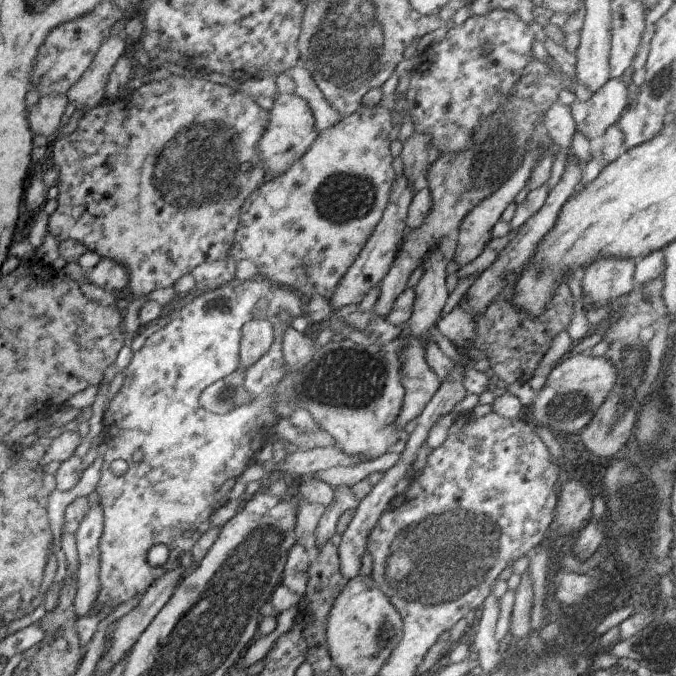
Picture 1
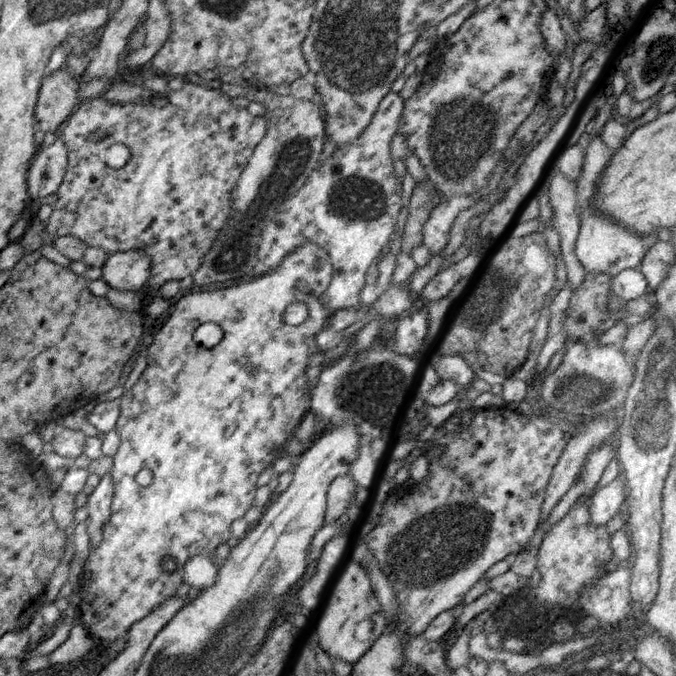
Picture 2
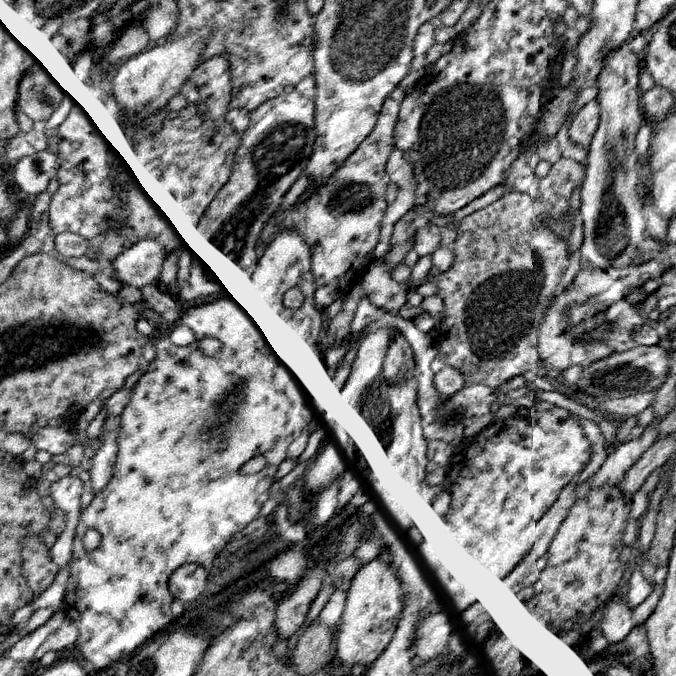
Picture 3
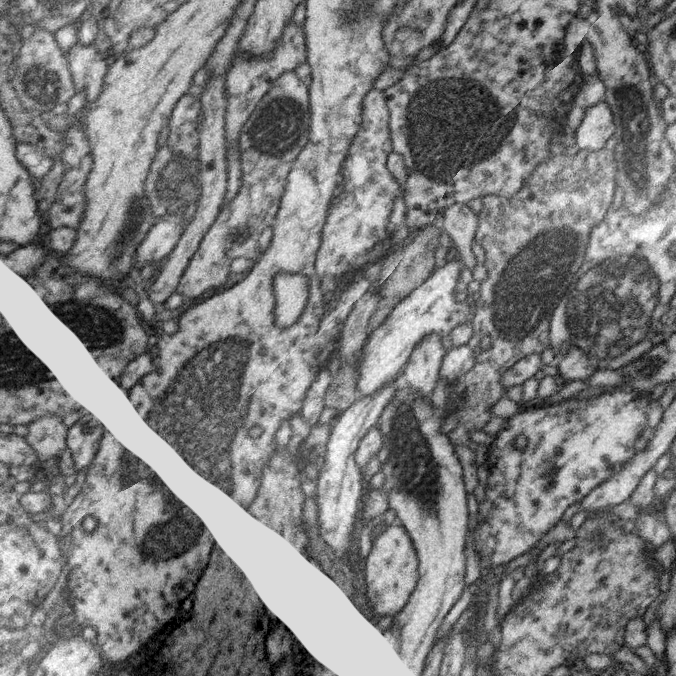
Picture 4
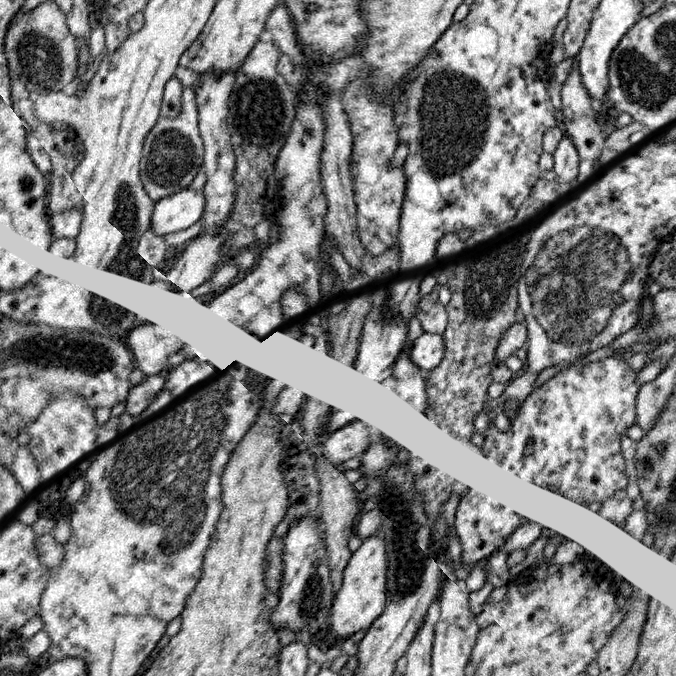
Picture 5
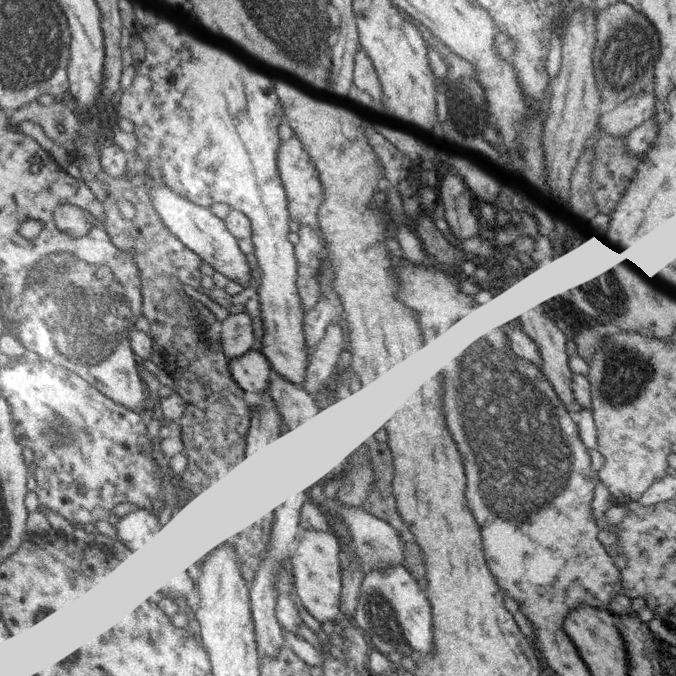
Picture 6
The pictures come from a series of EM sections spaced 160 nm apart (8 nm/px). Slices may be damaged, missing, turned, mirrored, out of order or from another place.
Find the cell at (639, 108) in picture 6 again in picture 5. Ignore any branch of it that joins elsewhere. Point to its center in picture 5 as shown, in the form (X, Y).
(125, 99)

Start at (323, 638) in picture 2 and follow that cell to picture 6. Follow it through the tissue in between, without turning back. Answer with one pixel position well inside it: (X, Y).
(314, 566)

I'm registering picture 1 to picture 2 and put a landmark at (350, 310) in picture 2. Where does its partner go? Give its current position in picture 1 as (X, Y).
(338, 303)

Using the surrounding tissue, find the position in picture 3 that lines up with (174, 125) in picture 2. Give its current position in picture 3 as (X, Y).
(163, 128)

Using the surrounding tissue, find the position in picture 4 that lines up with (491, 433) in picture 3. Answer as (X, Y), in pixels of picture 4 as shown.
(512, 411)

